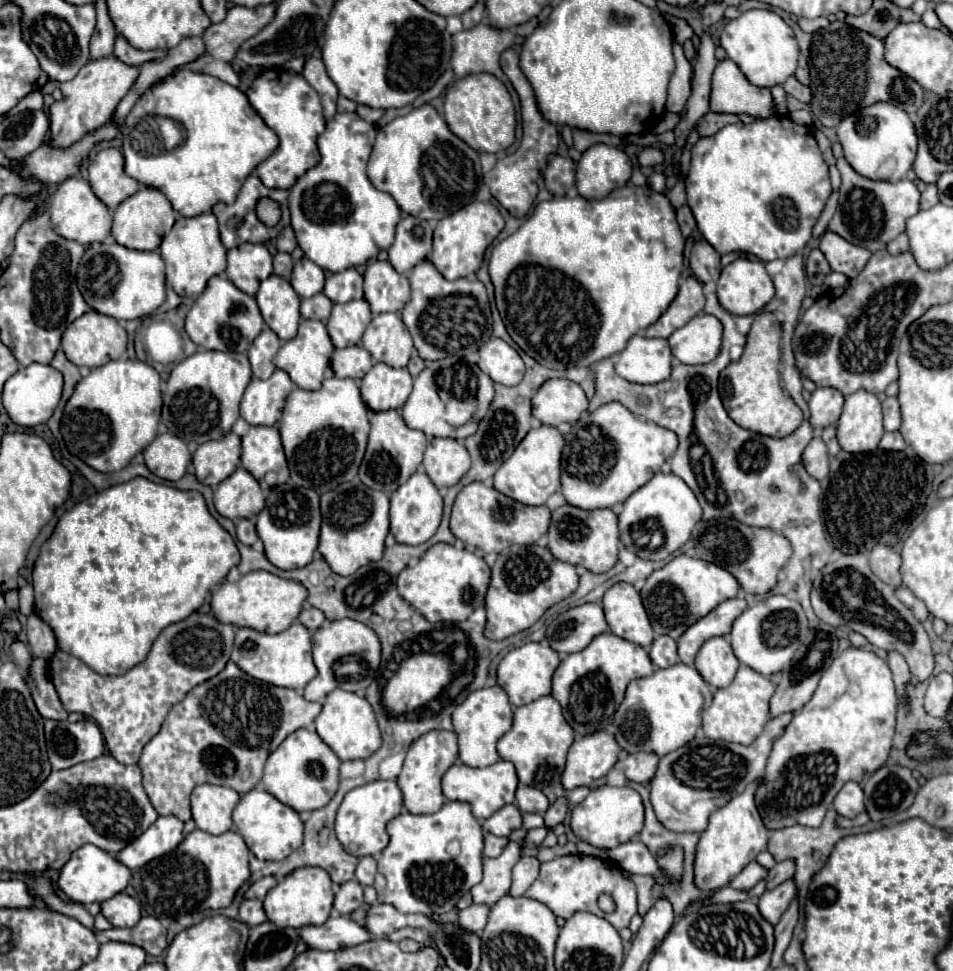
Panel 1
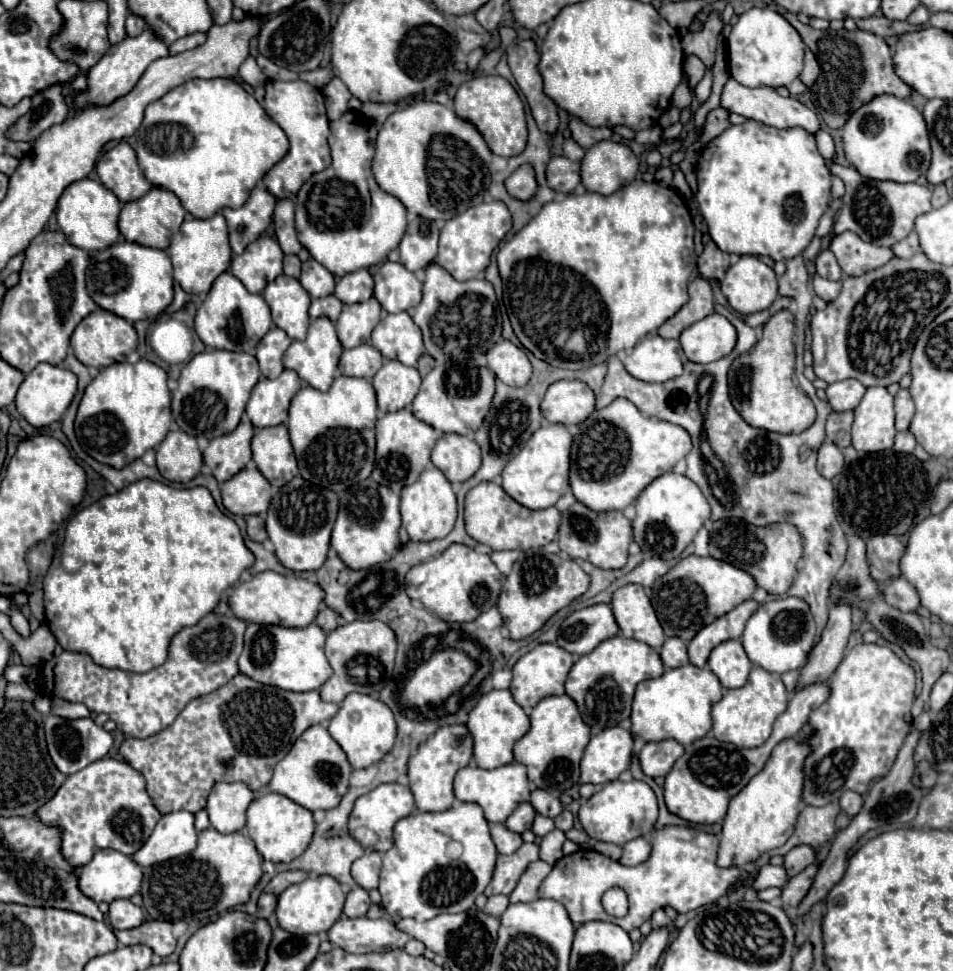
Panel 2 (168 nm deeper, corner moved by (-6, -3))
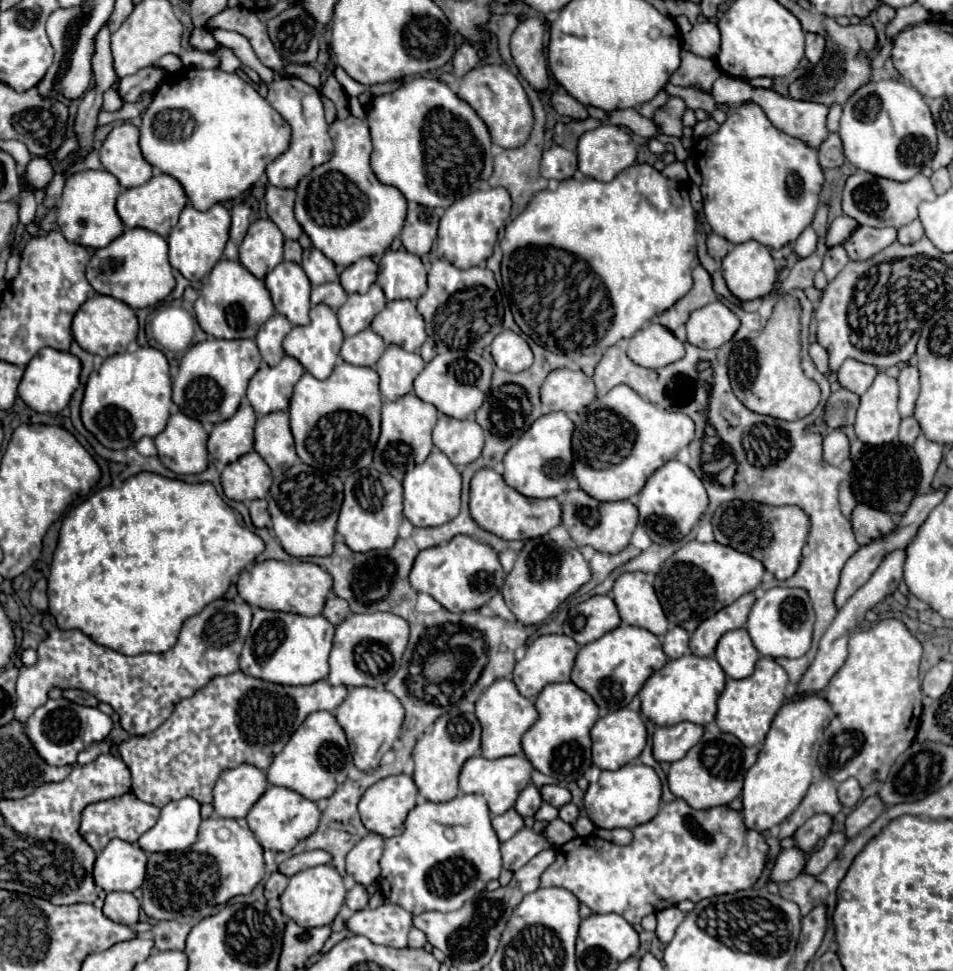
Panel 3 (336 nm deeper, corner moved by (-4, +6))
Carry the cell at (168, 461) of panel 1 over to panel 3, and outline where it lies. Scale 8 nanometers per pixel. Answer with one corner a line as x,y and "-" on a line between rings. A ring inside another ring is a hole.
183,412
171,414
165,430
155,436
159,460
175,474
199,474
207,470
207,432
199,420

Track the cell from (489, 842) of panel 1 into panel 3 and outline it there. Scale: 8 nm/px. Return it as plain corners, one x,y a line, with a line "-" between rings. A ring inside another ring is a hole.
515,808
507,810
507,812
501,814
501,816
493,816
493,828
495,828
495,832
497,832
497,836
499,836
501,842
509,840
509,838
511,838
513,834
517,834
523,826
525,826
525,824
523,824
523,818
517,814

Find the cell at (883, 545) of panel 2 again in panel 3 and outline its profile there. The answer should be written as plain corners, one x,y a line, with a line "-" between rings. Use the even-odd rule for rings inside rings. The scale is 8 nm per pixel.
861,502
853,508
851,526
853,526
853,532
855,532
855,540
861,546
869,544
871,540
875,540
883,534
889,534
895,528
895,524
893,524
893,520
887,512
869,508
867,504
861,504

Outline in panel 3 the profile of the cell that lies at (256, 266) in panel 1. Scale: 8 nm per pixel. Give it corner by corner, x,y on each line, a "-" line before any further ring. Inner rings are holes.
261,218
249,226
247,236
239,246
239,262
257,278
283,262
283,236
281,230
269,220

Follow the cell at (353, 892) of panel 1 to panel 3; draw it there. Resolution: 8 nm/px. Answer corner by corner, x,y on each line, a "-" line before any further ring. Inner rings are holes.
355,884
355,888
347,892
345,904
349,906
349,910
351,910
351,912
357,912
357,910
363,910
363,908
367,908
367,902
369,902
369,894
367,894
365,886
361,886
361,884

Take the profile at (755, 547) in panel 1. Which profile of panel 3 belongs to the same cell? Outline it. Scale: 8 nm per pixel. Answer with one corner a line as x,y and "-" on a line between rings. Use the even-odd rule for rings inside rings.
725,502
713,514
715,540
719,544
731,546
739,552
745,552
763,562
765,570
775,574
777,580
791,578
801,560
801,548
807,542
809,534
809,516
797,506
765,506
757,502

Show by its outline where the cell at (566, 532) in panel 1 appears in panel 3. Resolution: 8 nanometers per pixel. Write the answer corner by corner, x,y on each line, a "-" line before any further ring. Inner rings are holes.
569,490
563,502
563,526
579,546
593,546
597,552
617,554
621,552
637,526
637,508
629,500
599,502
585,494
583,490

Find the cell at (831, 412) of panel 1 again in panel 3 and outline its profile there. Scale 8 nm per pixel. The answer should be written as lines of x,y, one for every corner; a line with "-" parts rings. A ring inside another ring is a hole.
845,360
845,364
841,364
839,368
837,378
843,388
861,396
873,384
877,374
879,374
879,368
873,368
871,364
861,364
859,360

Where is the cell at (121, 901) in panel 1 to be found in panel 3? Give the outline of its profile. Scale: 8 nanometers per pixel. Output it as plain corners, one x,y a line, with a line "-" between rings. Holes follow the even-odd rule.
109,892
105,898
105,906
103,906
103,914
119,924
127,924
133,926
137,924
139,918
139,902
133,894
127,892

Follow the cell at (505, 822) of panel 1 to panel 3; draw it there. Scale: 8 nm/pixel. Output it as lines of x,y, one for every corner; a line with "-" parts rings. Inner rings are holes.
529,784
529,786
521,792
521,796
517,798
515,810
517,810
523,818
525,818
525,816
533,816
533,814
539,810
541,802
543,802
543,798
541,798
539,788
537,788
535,784

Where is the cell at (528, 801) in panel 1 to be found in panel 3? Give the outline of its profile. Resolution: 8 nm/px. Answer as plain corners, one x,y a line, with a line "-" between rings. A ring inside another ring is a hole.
543,786
541,788
541,796
543,796
543,800
547,804
551,804
555,808
561,808
567,802
571,802
571,792
565,786

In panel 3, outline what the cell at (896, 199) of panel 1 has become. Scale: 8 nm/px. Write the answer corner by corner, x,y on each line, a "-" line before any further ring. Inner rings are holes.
857,170
847,182
843,190
843,212
855,218
859,224
867,226
895,226
901,228
911,224
917,218
917,206
923,200
935,200
937,194
931,186
931,180
923,174
917,174
909,182
893,182
887,178
877,178
863,170

